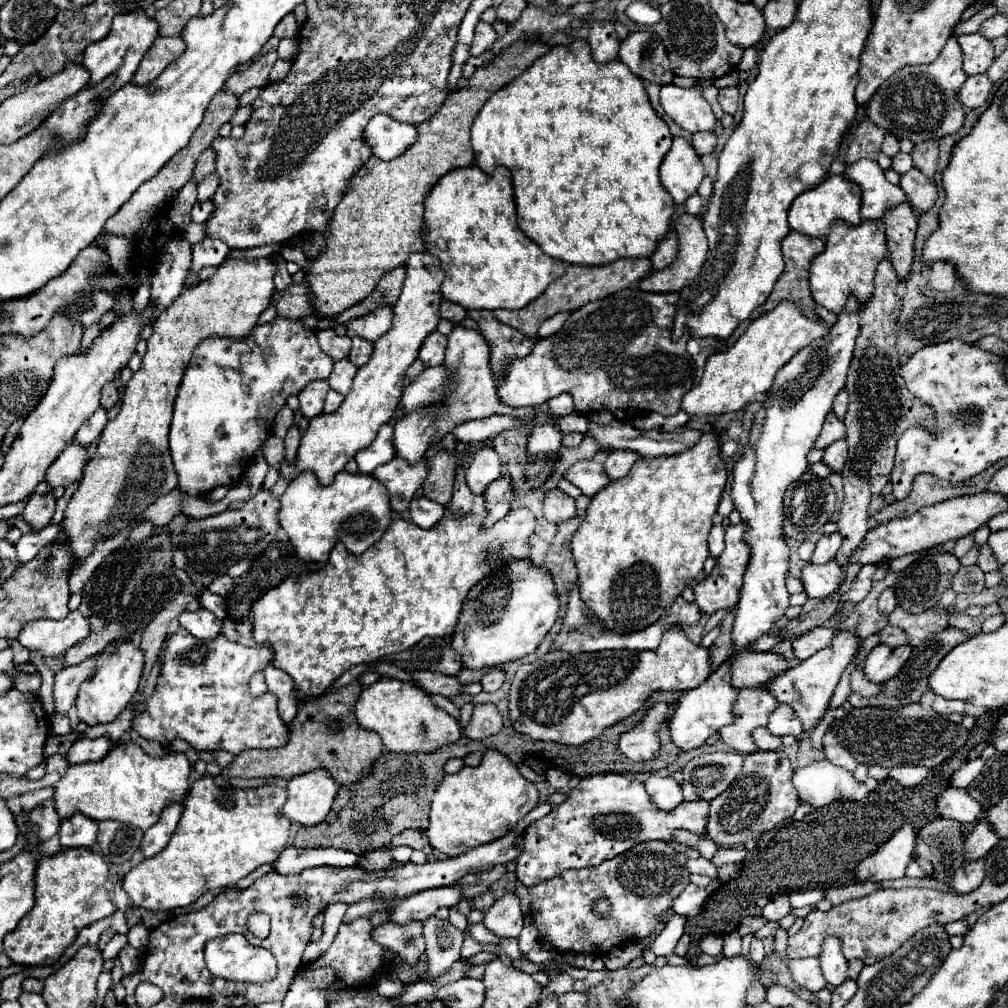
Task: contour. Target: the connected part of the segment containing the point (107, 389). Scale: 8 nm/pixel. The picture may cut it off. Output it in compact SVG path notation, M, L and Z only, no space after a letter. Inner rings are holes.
M115 380L103 386L101 406L105 406L107 410L111 410L111 408L113 408L113 406L119 402L119 398L121 398L121 394L119 394L119 386L117 386L117 382L115 382Z

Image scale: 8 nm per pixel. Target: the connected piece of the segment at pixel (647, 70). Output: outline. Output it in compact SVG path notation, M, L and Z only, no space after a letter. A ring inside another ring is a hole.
M631 32L619 50L619 58L623 64L629 66L633 74L647 82L655 84L669 84L675 74L669 68L667 52L653 32Z

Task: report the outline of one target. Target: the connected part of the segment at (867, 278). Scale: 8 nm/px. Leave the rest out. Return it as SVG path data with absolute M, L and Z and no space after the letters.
M837 220L827 236L825 252L821 252L811 262L809 282L815 302L833 314L839 314L843 310L849 294L855 294L859 302L865 304L873 294L873 274L877 262L885 254L887 254L887 238L877 222L863 220L859 226L851 226L845 224L843 220Z

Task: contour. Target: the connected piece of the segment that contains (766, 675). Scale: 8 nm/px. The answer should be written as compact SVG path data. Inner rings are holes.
M747 651L732 655L732 679L735 688L741 686L767 686L779 674L787 672L795 662L785 660L773 652Z

